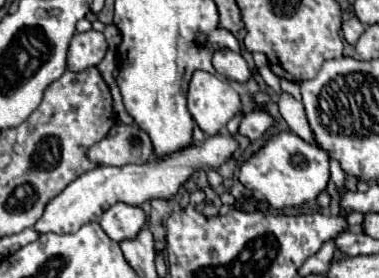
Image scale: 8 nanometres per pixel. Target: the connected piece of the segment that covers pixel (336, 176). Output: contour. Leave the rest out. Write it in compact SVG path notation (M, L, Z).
M331 159L331 181L337 185L337 189L343 189L343 185L345 185L345 173L343 173L339 161L335 161L335 159Z

